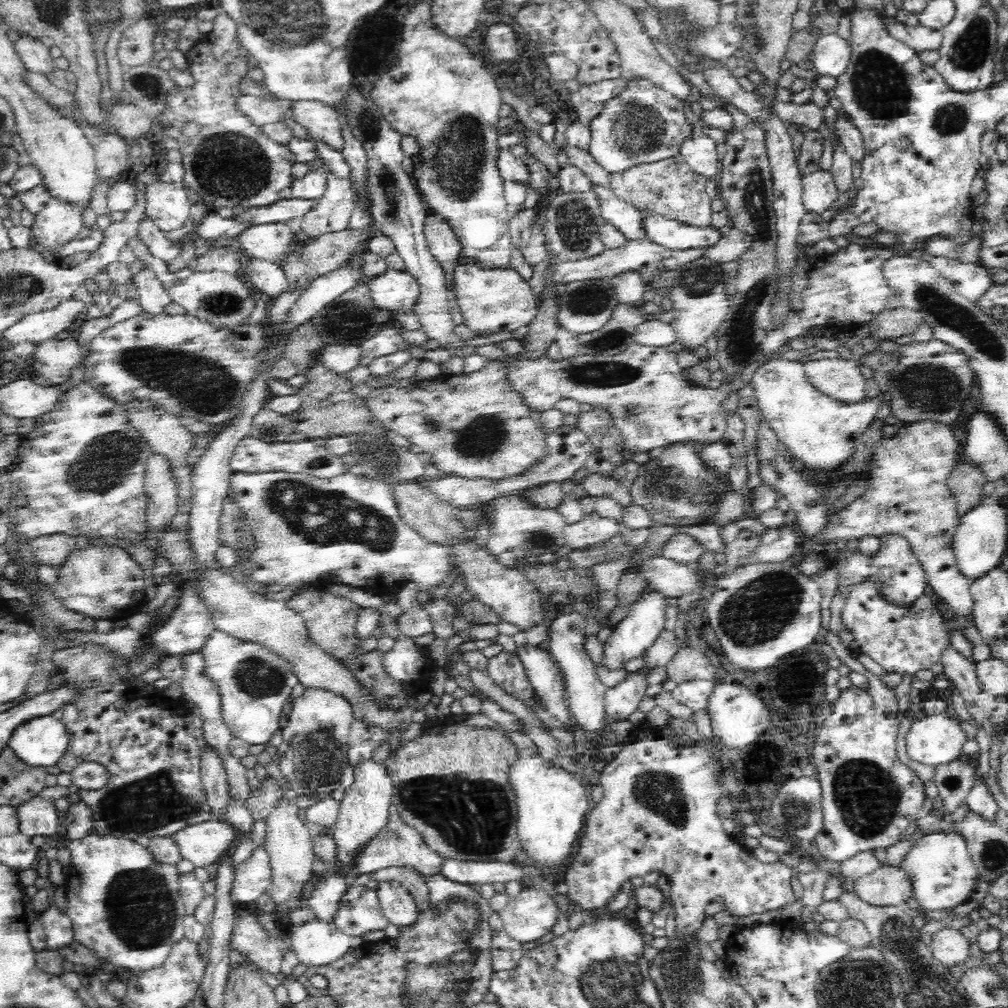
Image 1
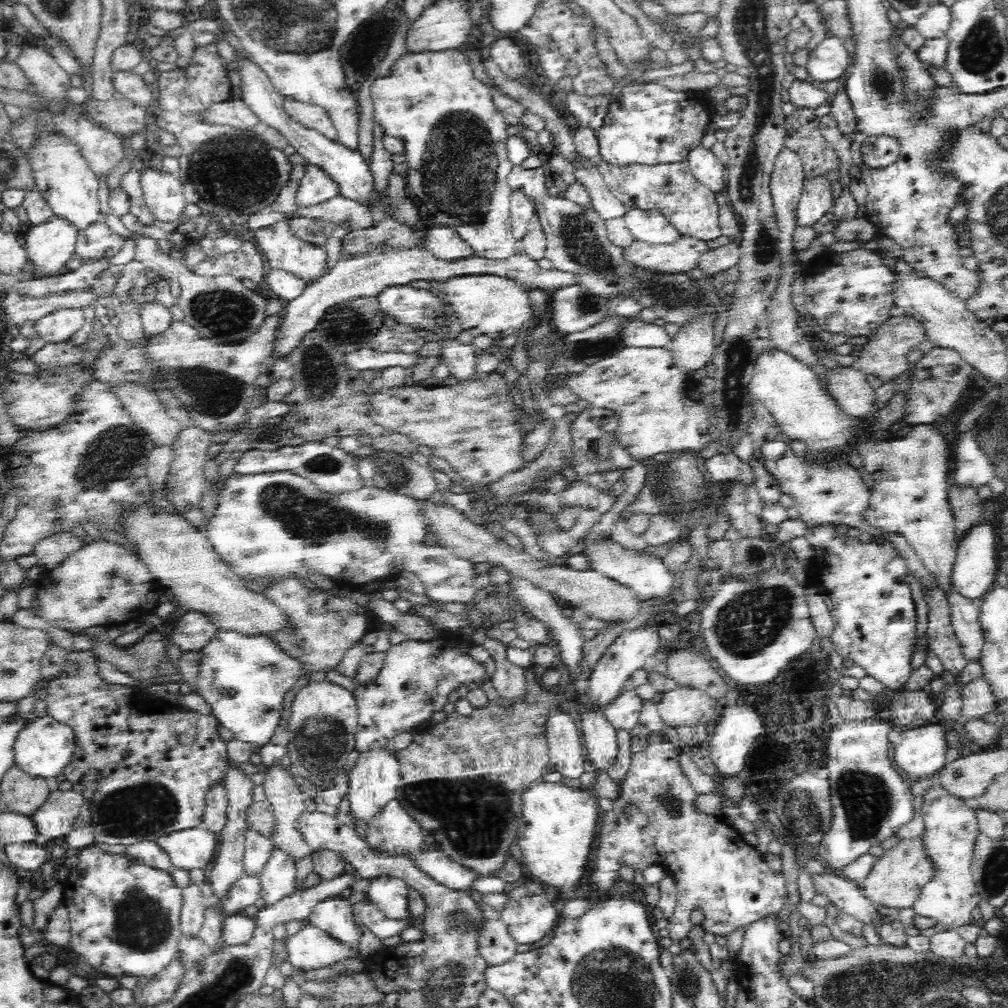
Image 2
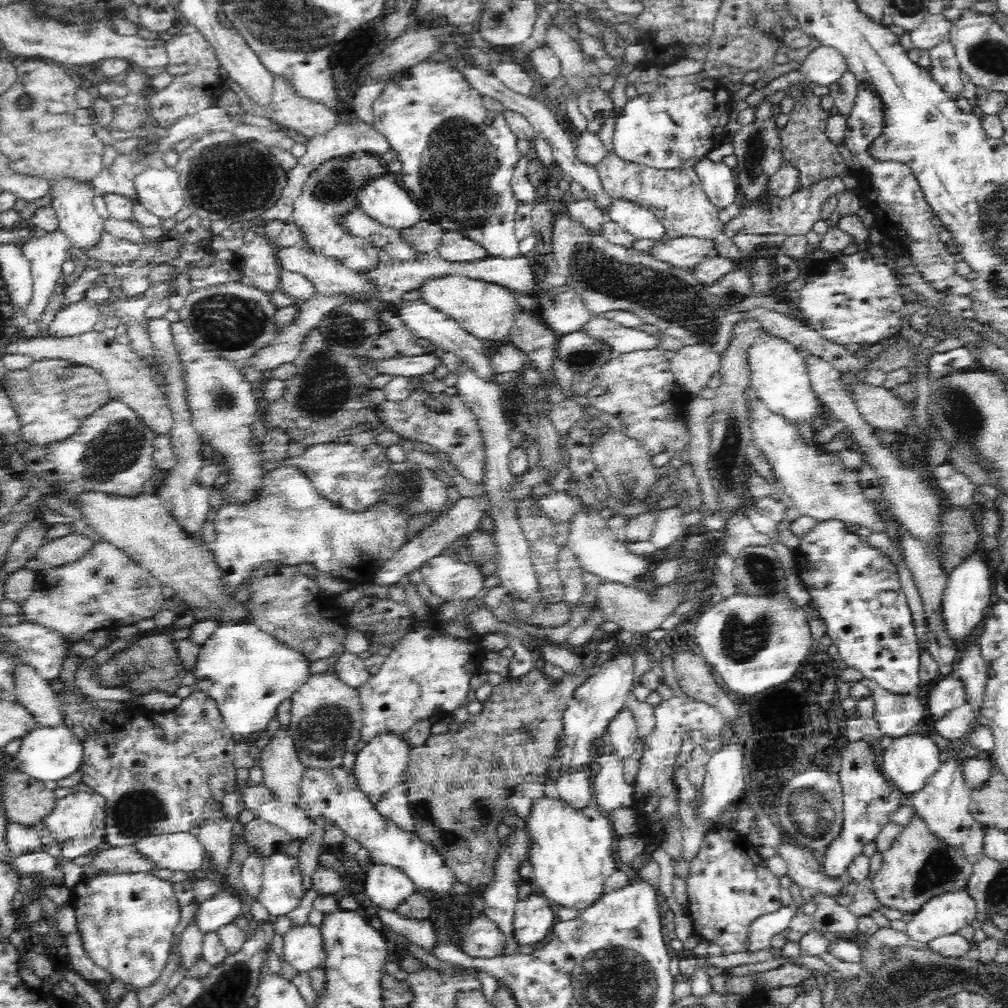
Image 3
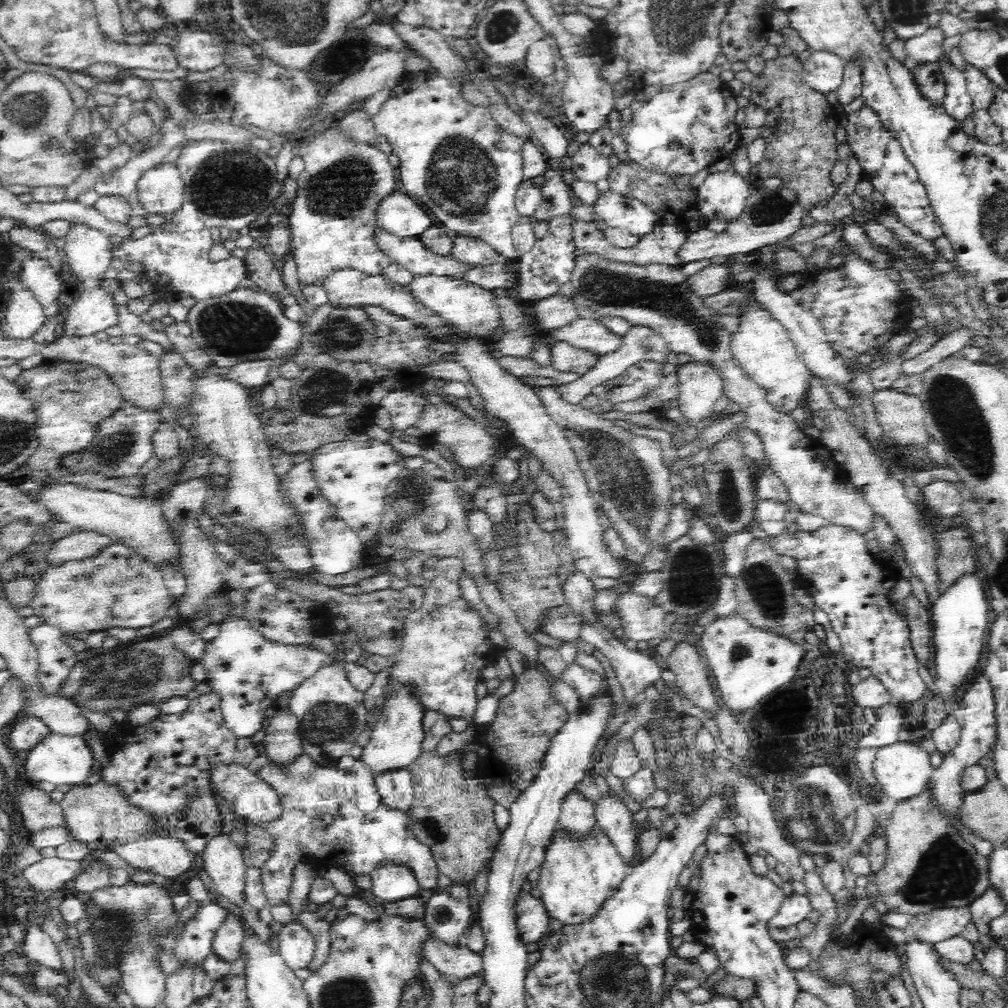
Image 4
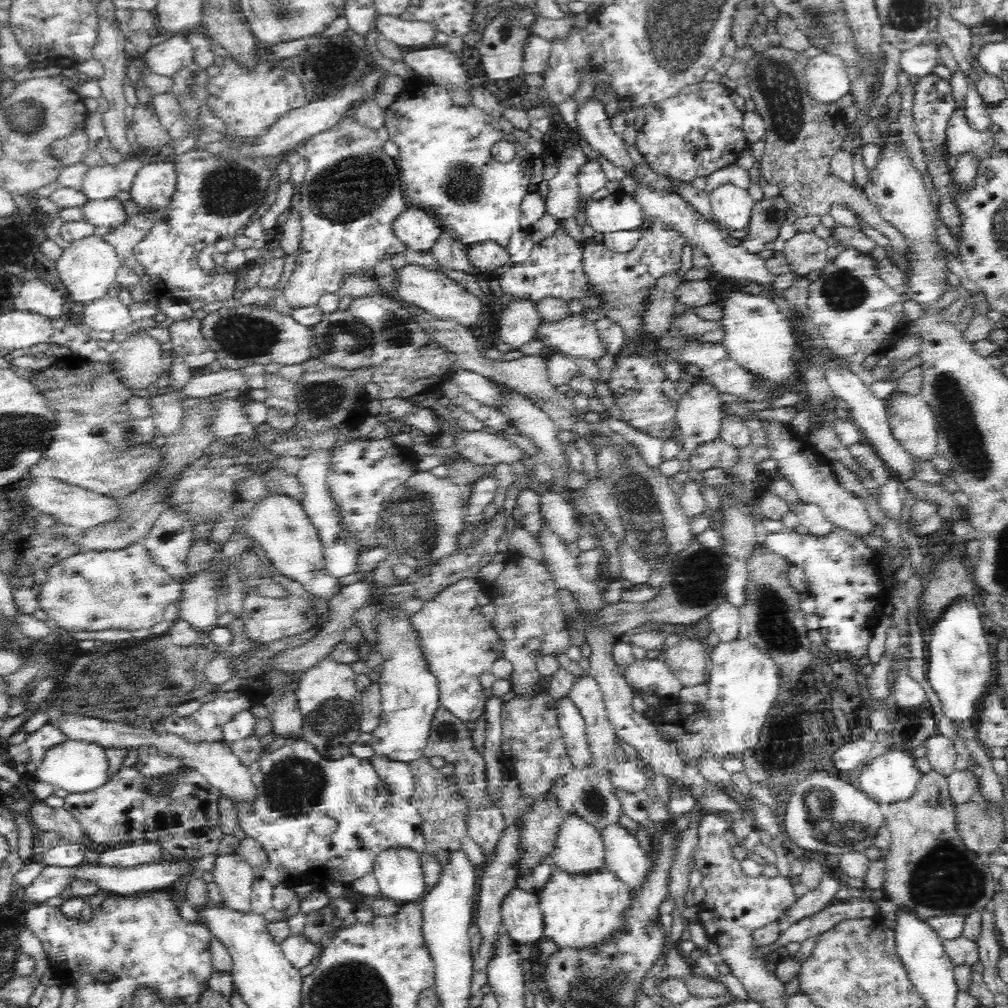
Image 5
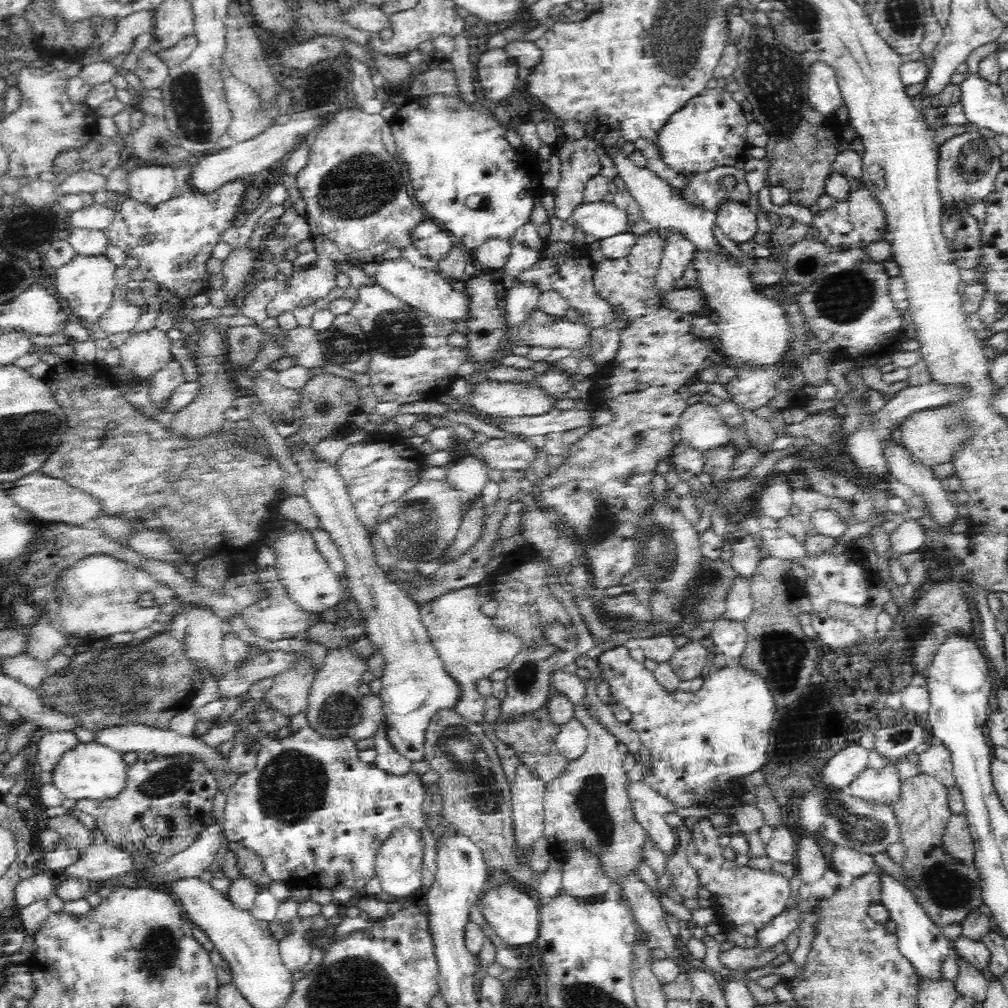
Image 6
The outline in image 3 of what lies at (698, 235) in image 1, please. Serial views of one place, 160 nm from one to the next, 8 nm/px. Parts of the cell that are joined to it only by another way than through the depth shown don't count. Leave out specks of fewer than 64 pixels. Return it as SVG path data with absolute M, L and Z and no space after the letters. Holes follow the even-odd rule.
M612 199L607 206L606 217L619 224L636 240L654 240L665 234L665 228L651 210L628 199Z

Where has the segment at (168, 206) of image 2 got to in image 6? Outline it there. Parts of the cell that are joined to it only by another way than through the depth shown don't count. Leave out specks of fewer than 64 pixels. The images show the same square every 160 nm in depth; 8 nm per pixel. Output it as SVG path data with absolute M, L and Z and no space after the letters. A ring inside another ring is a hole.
M138 166L127 174L129 198L145 205L160 205L173 197L176 187L174 168Z

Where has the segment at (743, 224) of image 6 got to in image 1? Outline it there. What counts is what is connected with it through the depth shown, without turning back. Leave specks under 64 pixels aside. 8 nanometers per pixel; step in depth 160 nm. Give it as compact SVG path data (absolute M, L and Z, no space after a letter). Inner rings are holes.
M692 134L692 138L684 140L680 152L686 159L692 172L705 178L716 179L721 170L721 161L716 152L717 143L708 135Z

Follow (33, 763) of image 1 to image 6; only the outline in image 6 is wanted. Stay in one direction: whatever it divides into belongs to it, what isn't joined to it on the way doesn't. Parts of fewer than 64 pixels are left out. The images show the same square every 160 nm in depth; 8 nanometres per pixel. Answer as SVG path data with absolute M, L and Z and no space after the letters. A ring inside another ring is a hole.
M100 742L80 743L74 750L68 750L52 775L52 783L65 798L72 800L106 801L126 790L129 780L129 765L124 753Z

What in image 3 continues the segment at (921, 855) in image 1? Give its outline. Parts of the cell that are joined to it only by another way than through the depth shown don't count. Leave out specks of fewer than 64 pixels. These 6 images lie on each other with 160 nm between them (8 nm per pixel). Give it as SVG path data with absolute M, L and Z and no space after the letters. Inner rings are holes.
M978 717L960 738L952 741L949 746L950 756L942 762L940 768L934 772L929 784L912 796L912 806L918 816L922 816L929 825L931 832L943 838L944 842L960 848L970 860L978 860L985 846L986 830L976 823L970 815L971 789L966 785L963 769L969 760L962 756L966 750L972 750L972 734L982 728L982 718ZM967 890L950 892L929 901L912 920L907 922L906 933L919 945L927 945L934 938L956 934L974 922L978 910Z

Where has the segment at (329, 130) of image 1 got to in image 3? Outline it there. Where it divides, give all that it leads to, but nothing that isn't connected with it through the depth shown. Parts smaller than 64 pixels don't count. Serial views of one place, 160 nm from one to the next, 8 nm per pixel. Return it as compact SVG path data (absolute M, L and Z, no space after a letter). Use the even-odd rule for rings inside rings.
M273 75L272 98L267 103L258 103L258 101L252 100L251 95L244 91L240 84L230 78L225 79L224 83L228 84L228 89L236 94L240 110L244 110L250 116L268 118L273 124L281 126L285 130L291 130L300 136L306 136L308 139L324 134L335 124L338 124L338 112L324 104L324 101L299 96L294 83L282 76Z

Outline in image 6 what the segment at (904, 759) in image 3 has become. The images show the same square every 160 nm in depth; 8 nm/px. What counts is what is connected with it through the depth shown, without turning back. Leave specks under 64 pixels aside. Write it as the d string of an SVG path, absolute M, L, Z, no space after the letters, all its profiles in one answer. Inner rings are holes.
M888 764L882 770L869 767L846 789L851 799L878 805L891 805L900 798L902 780L895 764Z

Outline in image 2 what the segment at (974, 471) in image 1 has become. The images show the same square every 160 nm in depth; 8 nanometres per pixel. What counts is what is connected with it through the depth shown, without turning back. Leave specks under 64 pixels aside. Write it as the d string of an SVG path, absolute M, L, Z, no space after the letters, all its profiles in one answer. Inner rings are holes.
M948 488L949 505L955 520L955 541L960 542L982 516L982 499L977 494L978 488Z

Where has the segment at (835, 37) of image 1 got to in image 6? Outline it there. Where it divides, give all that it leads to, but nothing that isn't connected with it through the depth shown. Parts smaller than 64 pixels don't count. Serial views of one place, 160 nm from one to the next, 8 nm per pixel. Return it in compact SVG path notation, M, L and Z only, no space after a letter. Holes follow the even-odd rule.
M812 63L807 90L809 106L824 117L833 118L843 104L836 71L828 63Z

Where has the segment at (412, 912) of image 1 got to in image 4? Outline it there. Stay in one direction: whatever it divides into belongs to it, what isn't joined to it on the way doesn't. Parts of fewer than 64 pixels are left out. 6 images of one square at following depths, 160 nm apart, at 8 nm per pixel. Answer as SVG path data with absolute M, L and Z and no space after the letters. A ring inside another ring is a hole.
M380 862L370 875L373 895L379 901L393 902L423 895L414 871L402 862Z

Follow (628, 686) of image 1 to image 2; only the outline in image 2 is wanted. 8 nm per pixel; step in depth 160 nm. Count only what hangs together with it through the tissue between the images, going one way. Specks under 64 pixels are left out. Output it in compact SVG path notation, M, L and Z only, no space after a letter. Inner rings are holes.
M624 690L616 702L603 709L605 719L614 730L630 732L639 723L638 717L642 708L642 699L633 690Z

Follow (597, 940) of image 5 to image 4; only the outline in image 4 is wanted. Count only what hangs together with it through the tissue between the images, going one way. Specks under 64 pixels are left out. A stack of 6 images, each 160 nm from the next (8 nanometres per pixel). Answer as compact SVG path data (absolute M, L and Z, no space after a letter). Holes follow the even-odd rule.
M598 828L590 839L572 843L566 833L557 829L555 844L549 847L546 860L540 866L536 894L542 900L548 917L562 926L582 926L590 923L603 903L616 895L628 870L606 835Z

